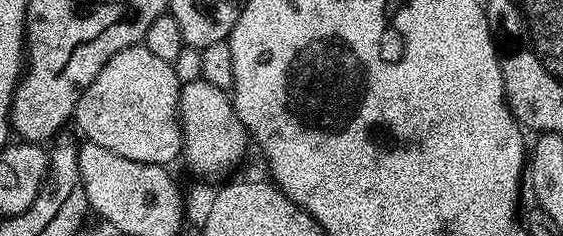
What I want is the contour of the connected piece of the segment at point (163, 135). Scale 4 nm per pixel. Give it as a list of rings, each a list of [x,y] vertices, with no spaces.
[[[144,43],[119,50],[119,54],[95,74],[95,82],[83,90],[77,103],[75,124],[81,127],[86,141],[105,146],[115,154],[135,162],[169,166],[183,152],[177,111],[181,85],[172,63],[151,54]]]

